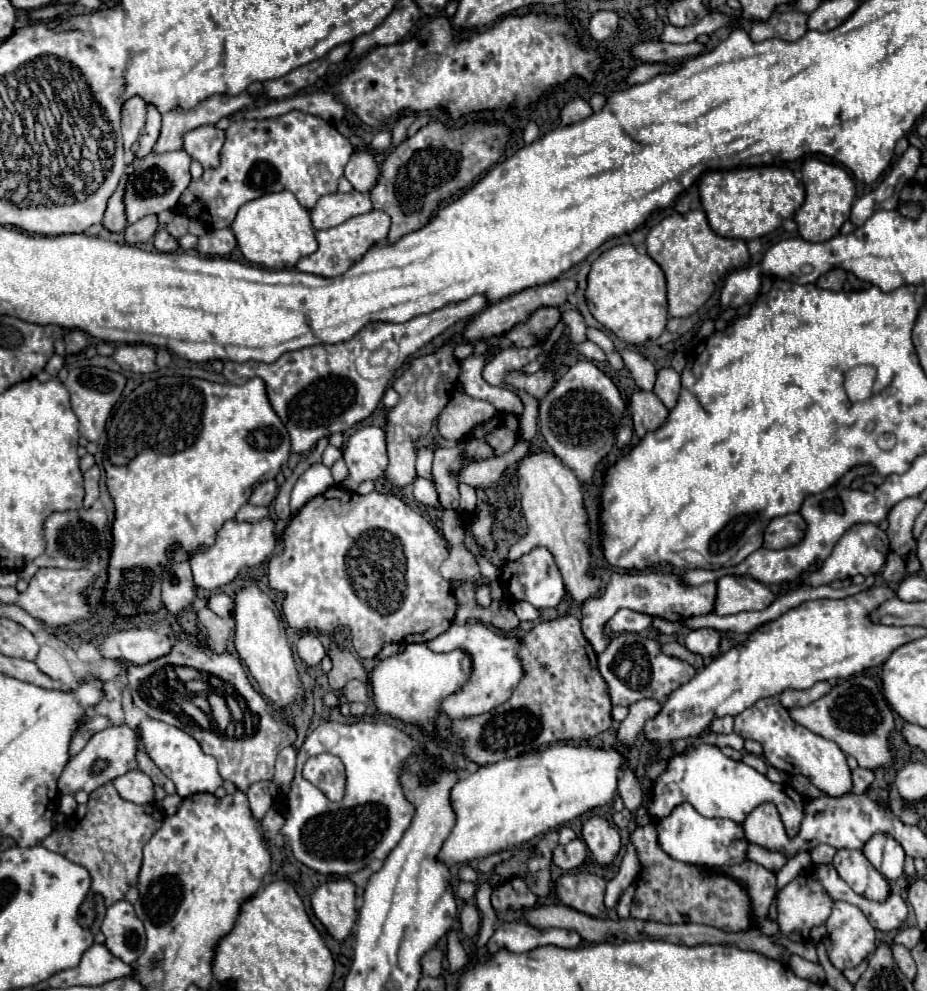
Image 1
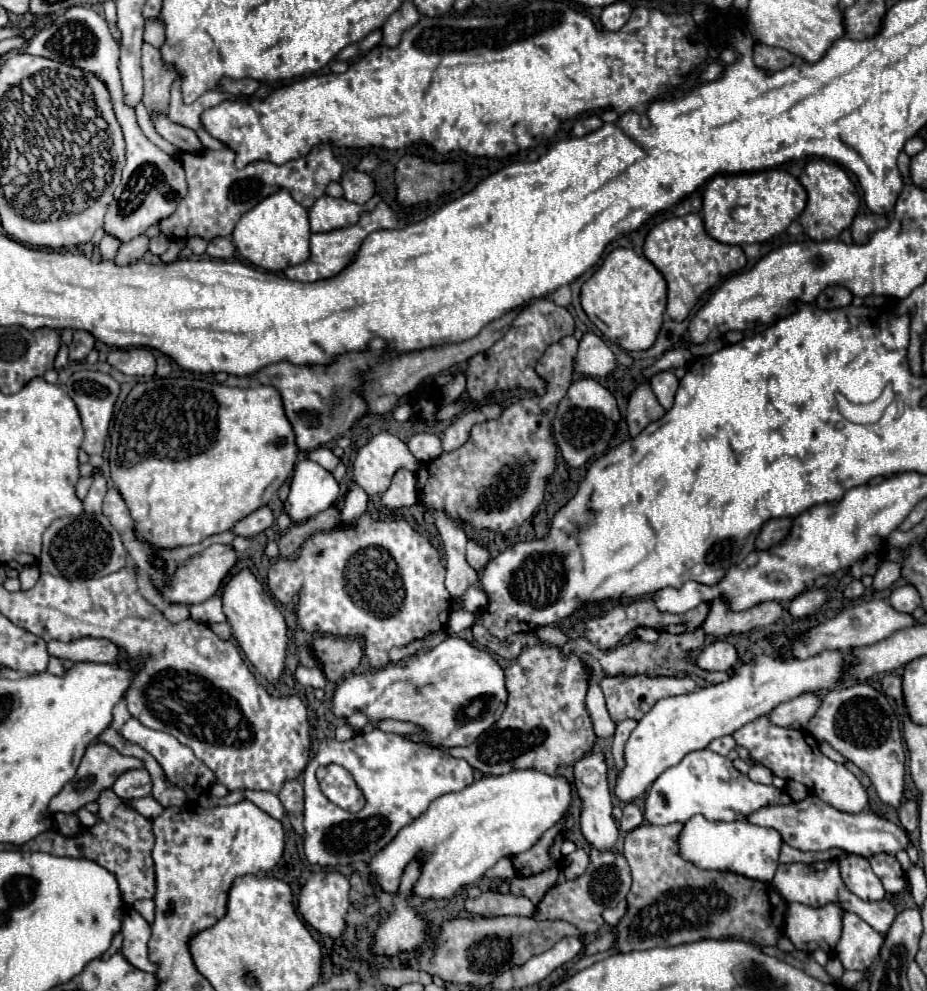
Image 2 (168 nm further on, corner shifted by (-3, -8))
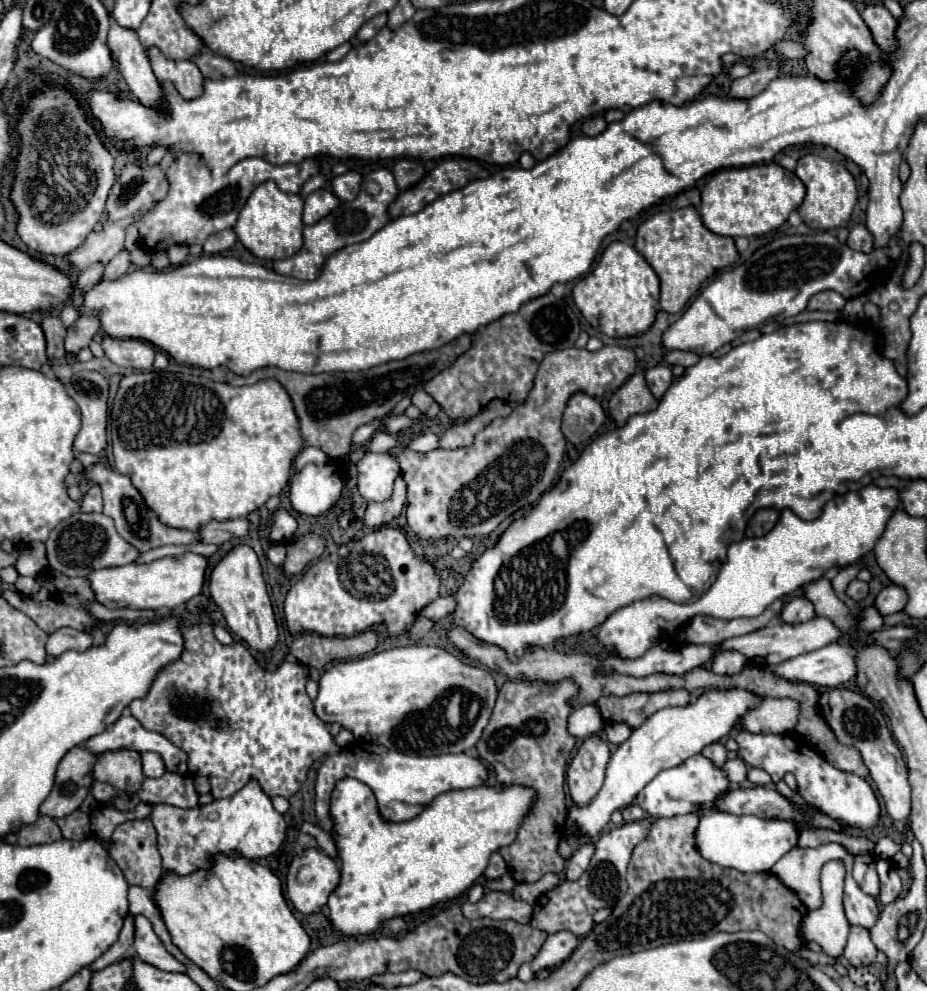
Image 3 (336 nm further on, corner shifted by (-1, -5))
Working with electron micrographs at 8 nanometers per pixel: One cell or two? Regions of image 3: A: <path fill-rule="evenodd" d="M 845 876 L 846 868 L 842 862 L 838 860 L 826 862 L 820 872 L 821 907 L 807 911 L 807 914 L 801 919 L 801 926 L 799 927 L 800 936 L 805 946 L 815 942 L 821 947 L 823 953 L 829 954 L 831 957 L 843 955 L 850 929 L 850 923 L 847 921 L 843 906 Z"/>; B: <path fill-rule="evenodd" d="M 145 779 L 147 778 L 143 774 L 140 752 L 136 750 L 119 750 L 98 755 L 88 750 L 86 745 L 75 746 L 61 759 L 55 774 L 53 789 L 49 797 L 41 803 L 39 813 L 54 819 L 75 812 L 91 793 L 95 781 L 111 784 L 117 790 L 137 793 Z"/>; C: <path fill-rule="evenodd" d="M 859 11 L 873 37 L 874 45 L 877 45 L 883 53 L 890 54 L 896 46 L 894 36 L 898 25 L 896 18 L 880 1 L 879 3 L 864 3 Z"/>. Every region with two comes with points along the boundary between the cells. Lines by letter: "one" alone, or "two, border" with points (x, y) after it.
A: one
B: two, border (99, 755), (92, 768), (92, 776), (96, 780)
C: one

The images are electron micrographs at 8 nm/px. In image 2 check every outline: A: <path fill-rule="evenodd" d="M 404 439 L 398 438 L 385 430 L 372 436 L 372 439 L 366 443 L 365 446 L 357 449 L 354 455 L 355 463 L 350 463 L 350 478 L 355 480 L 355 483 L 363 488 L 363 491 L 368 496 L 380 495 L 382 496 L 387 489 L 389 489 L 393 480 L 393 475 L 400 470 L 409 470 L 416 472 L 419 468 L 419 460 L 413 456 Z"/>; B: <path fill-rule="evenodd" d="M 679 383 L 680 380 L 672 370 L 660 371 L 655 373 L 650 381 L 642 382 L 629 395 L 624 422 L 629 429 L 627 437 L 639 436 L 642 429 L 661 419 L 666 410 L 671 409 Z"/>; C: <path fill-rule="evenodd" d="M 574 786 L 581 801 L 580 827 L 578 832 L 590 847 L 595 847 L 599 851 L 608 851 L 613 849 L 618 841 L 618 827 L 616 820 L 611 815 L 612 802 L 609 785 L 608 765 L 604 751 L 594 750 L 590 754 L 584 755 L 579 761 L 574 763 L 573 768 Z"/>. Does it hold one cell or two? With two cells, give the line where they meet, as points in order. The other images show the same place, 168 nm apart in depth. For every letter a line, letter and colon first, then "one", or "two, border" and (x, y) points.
A: one
B: two, border (649, 382), (652, 392), (665, 410)
C: one

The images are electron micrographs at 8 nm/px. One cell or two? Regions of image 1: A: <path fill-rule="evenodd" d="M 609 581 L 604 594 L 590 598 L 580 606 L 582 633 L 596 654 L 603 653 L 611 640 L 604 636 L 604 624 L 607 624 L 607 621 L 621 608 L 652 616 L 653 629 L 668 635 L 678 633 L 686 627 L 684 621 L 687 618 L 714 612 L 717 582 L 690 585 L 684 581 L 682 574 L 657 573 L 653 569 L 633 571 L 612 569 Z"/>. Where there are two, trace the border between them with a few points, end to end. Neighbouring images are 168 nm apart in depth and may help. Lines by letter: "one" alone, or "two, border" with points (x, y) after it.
A: two, border (653, 618), (660, 616), (668, 620), (683, 622)

